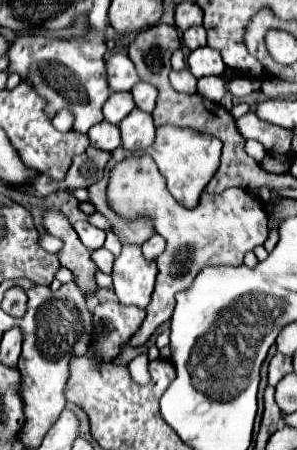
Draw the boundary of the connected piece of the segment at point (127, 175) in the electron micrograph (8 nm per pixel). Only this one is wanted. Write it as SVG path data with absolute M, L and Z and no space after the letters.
M149 156L127 158L119 162L111 170L107 198L113 210L117 210L125 218L151 216L157 234L167 240L165 252L157 258L159 274L155 282L153 300L147 306L147 318L143 320L141 328L131 336L127 346L143 346L149 336L171 318L175 310L175 294L179 290L185 290L205 266L241 266L243 256L255 246L261 246L269 234L267 214L261 202L241 188L229 188L221 194L203 192L195 208L181 208L169 194L165 178Z

